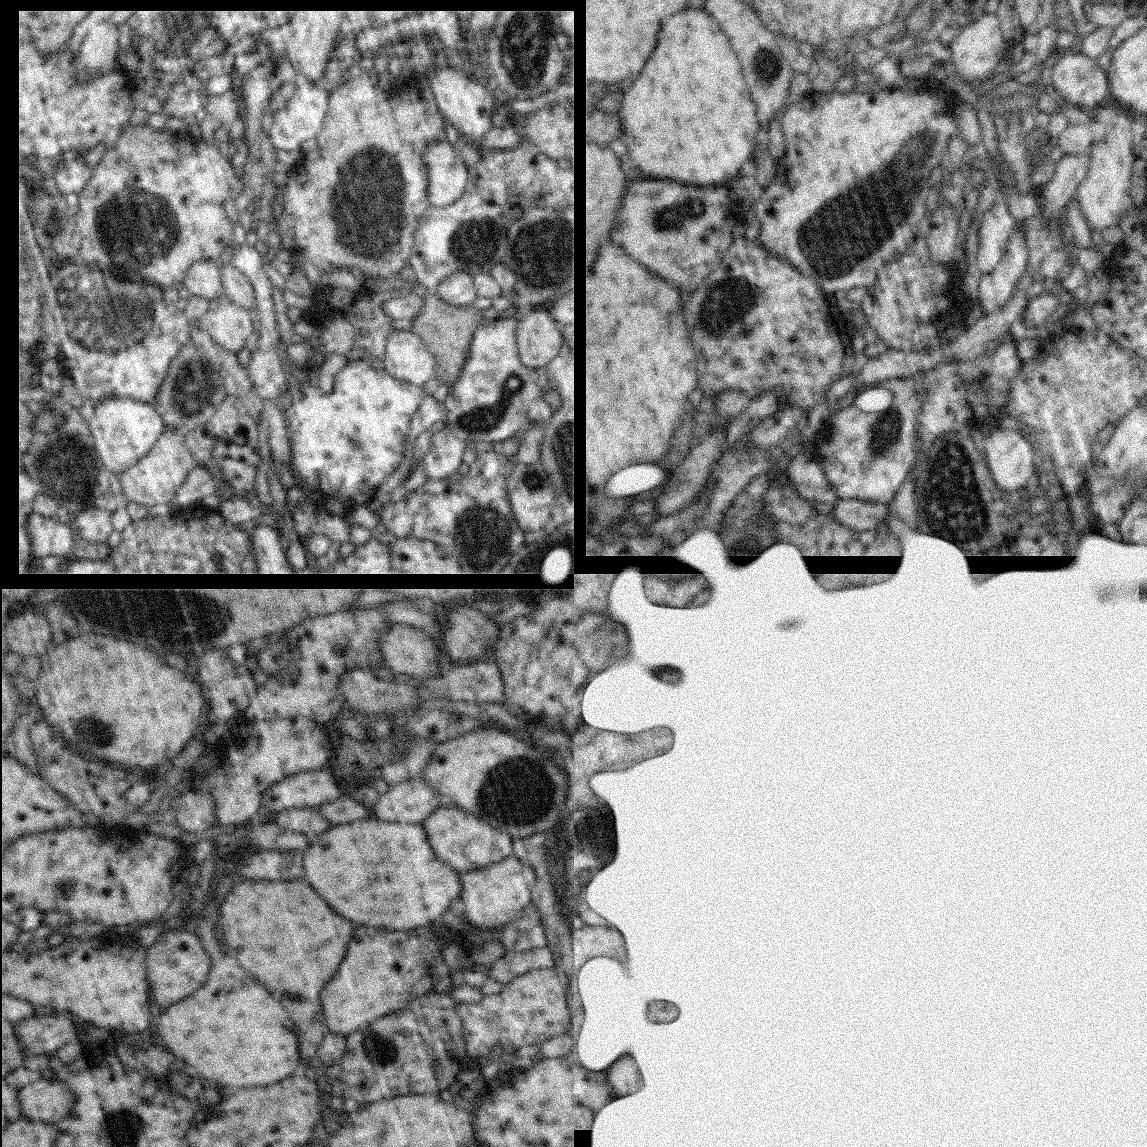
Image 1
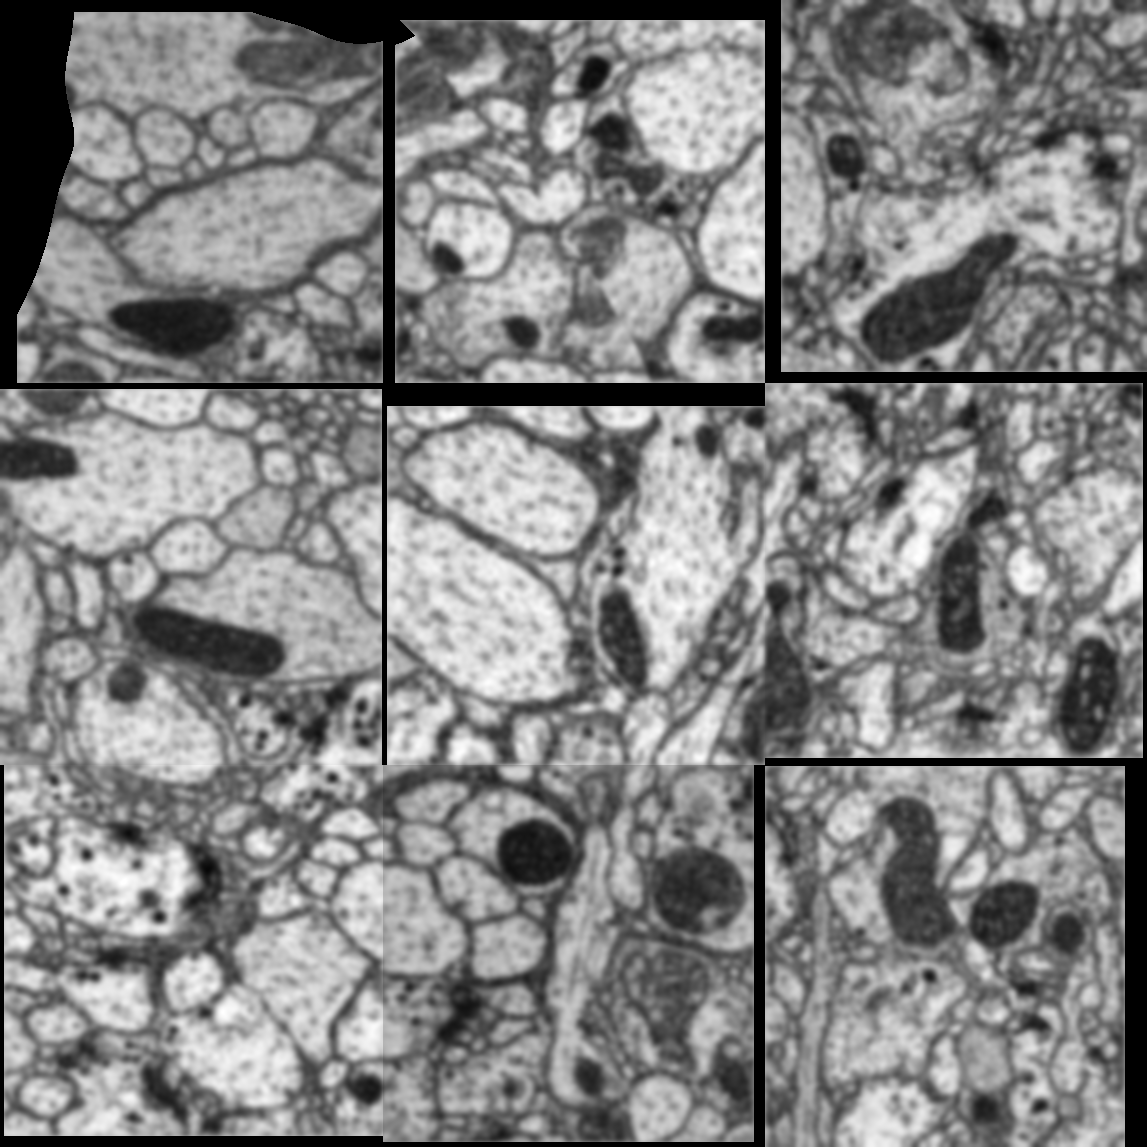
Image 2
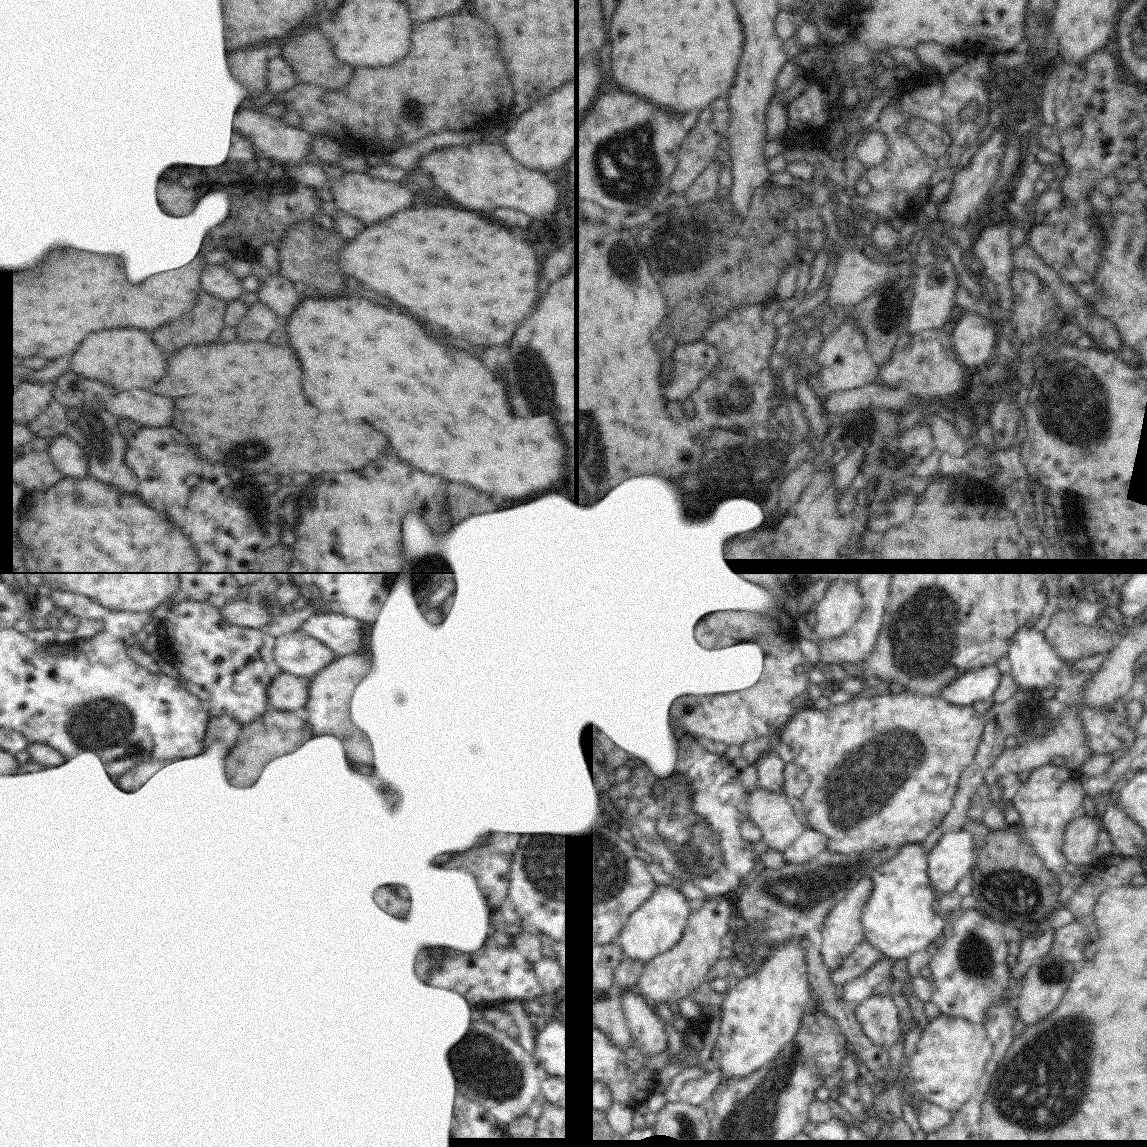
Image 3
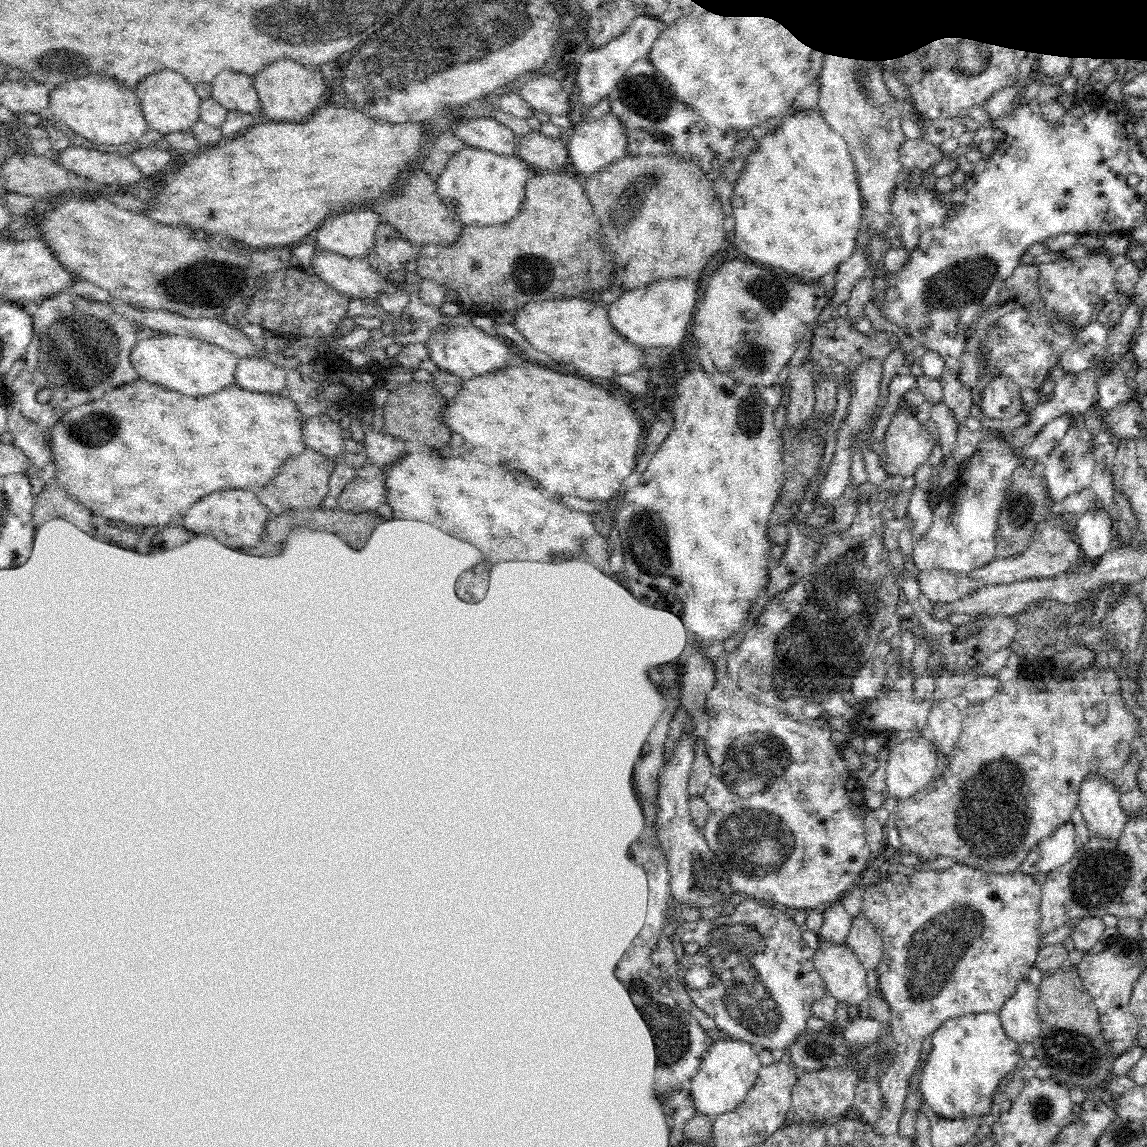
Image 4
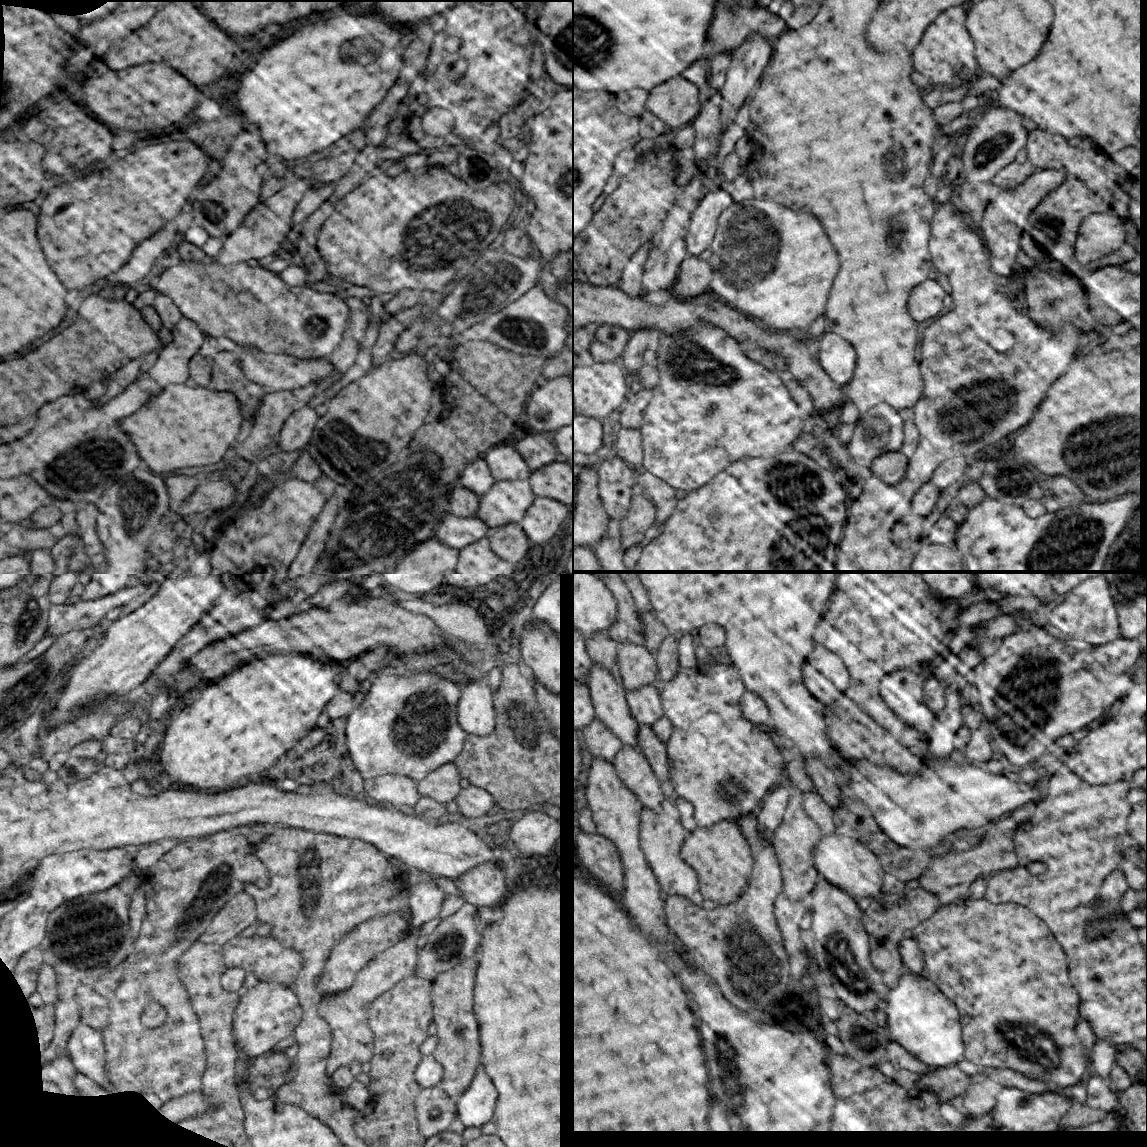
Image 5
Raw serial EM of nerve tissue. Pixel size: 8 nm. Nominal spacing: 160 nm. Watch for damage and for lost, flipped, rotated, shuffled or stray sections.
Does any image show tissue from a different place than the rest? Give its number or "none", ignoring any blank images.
5

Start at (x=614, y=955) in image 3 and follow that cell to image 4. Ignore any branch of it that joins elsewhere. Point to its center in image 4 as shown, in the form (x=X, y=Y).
(x=673, y=1114)

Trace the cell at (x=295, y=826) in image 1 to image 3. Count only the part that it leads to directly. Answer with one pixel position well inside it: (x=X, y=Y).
(x=297, y=653)

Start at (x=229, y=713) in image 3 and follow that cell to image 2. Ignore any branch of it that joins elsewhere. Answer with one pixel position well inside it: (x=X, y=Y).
(x=263, y=845)

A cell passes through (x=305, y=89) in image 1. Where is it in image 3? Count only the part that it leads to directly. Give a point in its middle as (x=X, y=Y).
(x=841, y=607)

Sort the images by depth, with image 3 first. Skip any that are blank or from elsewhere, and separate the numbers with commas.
3, 4, 2, 1

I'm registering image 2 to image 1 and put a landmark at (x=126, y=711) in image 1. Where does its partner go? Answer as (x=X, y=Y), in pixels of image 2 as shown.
(x=151, y=740)

